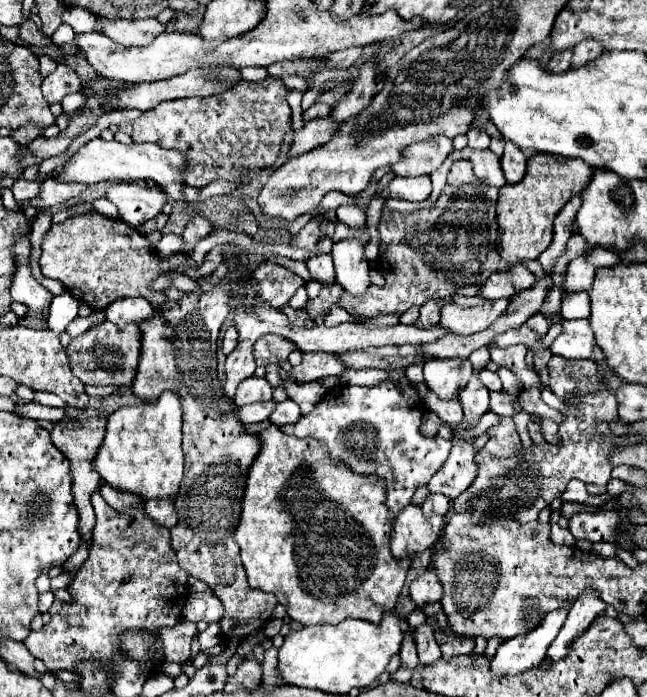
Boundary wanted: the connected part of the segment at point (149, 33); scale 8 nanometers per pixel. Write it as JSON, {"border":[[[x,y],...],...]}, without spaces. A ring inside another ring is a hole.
{"border":[[[99,16],[97,24],[105,36],[119,44],[135,44],[143,46],[149,44],[155,36],[159,36],[165,26],[157,22],[155,18],[145,18],[145,20],[113,20]]]}

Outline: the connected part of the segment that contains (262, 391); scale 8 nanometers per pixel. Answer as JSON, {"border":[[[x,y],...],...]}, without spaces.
{"border":[[[251,376],[237,386],[237,394],[235,394],[237,406],[245,406],[253,402],[267,402],[267,400],[271,400],[271,384],[265,378]]]}

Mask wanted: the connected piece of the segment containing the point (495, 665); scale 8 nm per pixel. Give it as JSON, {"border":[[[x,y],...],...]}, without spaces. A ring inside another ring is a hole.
{"border":[[[565,602],[561,608],[547,612],[531,632],[503,642],[497,654],[493,656],[491,672],[493,674],[519,674],[539,664],[545,658],[547,648],[559,634],[559,628],[563,628],[569,610],[571,610],[571,604]]]}

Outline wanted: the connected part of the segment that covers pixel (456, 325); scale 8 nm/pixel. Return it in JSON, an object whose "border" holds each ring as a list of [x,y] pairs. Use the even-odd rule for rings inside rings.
{"border":[[[501,298],[501,300],[487,300],[481,306],[473,308],[461,308],[457,304],[445,304],[441,310],[441,326],[451,330],[453,334],[467,336],[475,334],[481,330],[487,330],[497,318],[505,314],[509,308],[511,298]]]}

